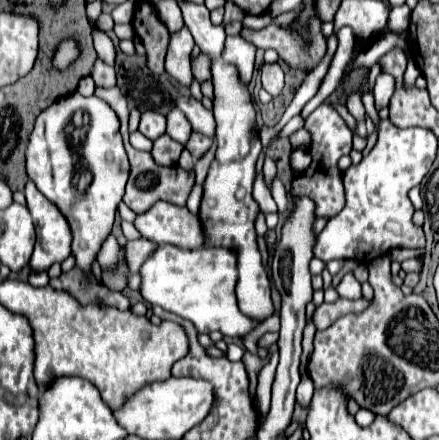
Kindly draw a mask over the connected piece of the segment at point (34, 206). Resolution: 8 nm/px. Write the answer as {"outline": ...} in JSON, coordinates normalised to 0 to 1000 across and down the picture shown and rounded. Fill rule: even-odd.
{"outline":[[[62,414],[57,450],[84,523],[66,605],[80,614],[107,614],[121,595],[144,595],[157,582],[162,514],[144,482],[80,427],[80,414]]]}

